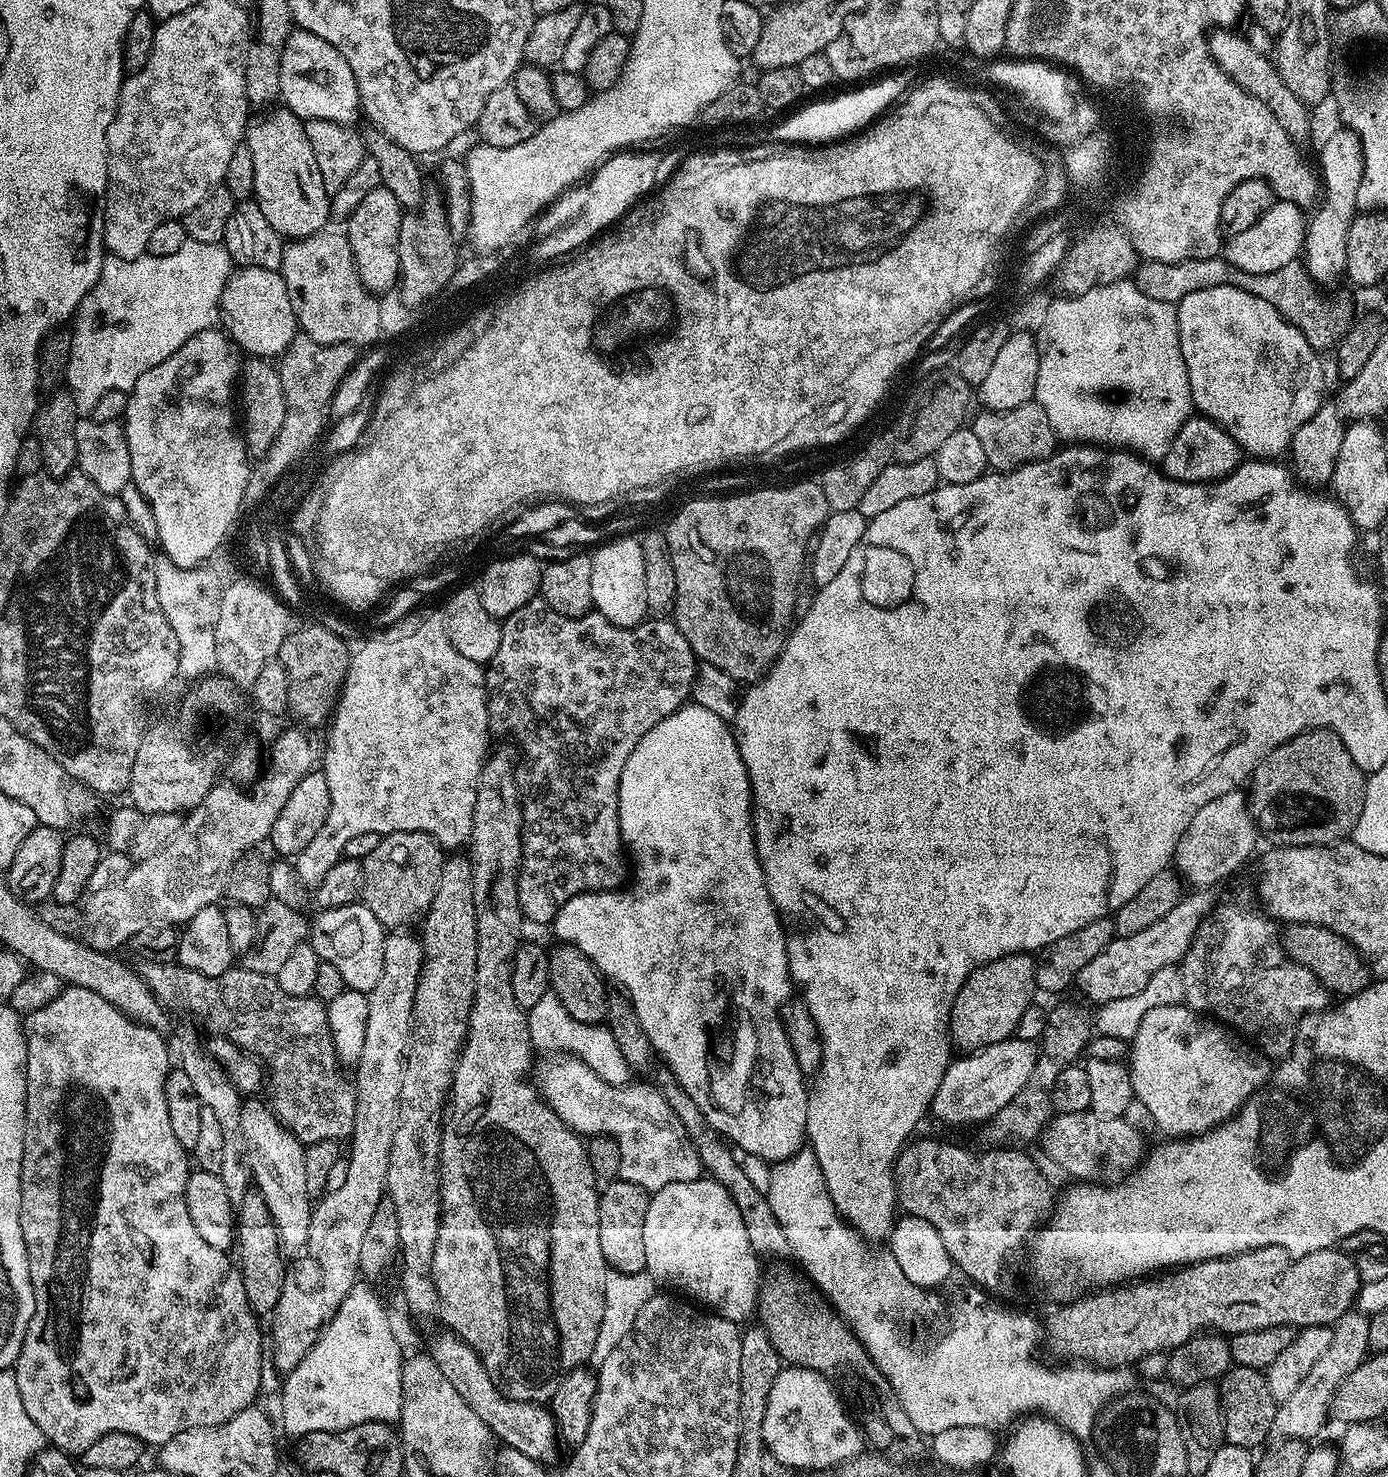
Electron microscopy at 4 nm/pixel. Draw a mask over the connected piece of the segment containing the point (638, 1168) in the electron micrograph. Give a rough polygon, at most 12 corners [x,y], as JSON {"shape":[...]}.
{"shape":[[577,1056],[538,1091],[573,1132],[609,1136],[619,1179],[649,1193],[701,1179],[659,1087],[611,1084]]}

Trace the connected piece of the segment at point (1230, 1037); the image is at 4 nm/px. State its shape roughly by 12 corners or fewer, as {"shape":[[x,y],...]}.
{"shape":[[1158,1006],[1130,1041],[1135,1103],[1172,1138],[1232,1119],[1266,1072],[1233,1029]]}

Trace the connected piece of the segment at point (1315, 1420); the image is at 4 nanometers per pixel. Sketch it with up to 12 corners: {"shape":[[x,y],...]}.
{"shape":[[1350,1310],[1276,1414],[1289,1439],[1319,1434],[1336,1389],[1365,1363],[1370,1318]]}

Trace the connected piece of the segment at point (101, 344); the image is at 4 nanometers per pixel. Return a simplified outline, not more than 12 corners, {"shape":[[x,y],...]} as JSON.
{"shape":[[223,244],[105,255],[70,324],[77,413],[221,319]]}

